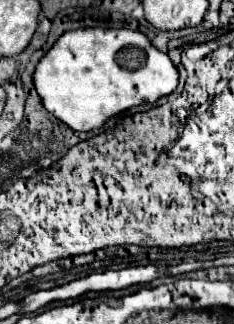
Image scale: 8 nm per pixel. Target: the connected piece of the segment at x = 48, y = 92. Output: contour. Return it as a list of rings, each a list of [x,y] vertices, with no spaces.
[[[80,28],[64,32],[54,46],[40,58],[32,74],[34,88],[42,98],[44,108],[60,122],[76,132],[90,132],[100,128],[108,118],[140,104],[154,104],[158,98],[174,92],[178,86],[178,70],[168,54],[156,50],[152,42],[136,30],[112,30],[112,28]]]

